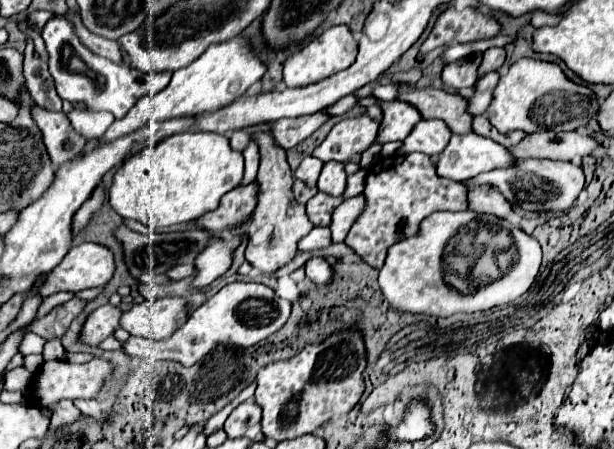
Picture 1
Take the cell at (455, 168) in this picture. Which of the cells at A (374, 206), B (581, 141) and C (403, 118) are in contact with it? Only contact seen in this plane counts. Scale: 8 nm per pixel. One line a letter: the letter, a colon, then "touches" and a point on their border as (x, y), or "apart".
A: touches (444, 176)
B: touches (512, 154)
C: apart

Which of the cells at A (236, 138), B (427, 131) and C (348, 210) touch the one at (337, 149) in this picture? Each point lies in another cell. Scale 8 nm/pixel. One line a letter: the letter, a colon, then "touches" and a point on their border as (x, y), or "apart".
A: apart
B: apart
C: apart

